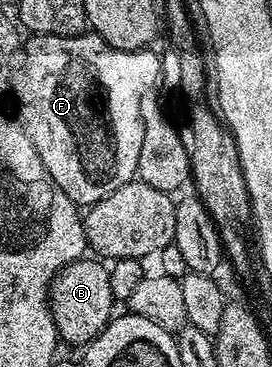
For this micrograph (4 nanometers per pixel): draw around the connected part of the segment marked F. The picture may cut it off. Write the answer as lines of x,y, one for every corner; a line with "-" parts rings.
85,33
82,35
38,35
33,34
31,38
23,44
22,58
24,57
24,68
20,71
20,76
16,79
16,103
20,106
20,115
18,114
19,122
22,124
24,132
30,137
30,141
34,145
34,149
38,149
38,157
42,157
42,165
46,165
46,173
50,173
50,177
60,188
69,195
74,202
78,205
91,205
96,202
102,201
108,194
114,193
122,185
126,185
127,182
135,180
137,178
136,166
138,165
138,157
142,153
142,137
144,136
144,122
142,121
142,109
146,102
146,96
148,90
151,89
155,83
159,84
162,79
162,59
159,54
155,55
155,50
145,49
143,51
123,51
122,49
114,49
107,41
101,37
101,35
95,33

